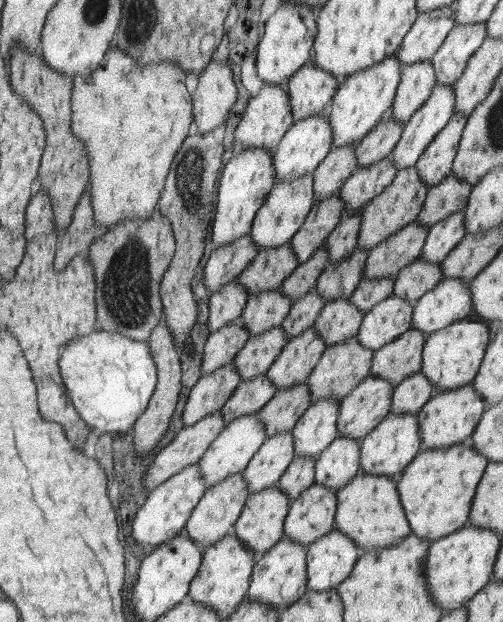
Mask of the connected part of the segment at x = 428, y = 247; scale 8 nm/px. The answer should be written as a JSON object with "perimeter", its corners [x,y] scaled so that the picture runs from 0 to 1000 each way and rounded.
{"perimeter":[[[918,336],[851,367],[833,415],[847,421],[875,423],[901,395],[918,386],[924,375]]]}

